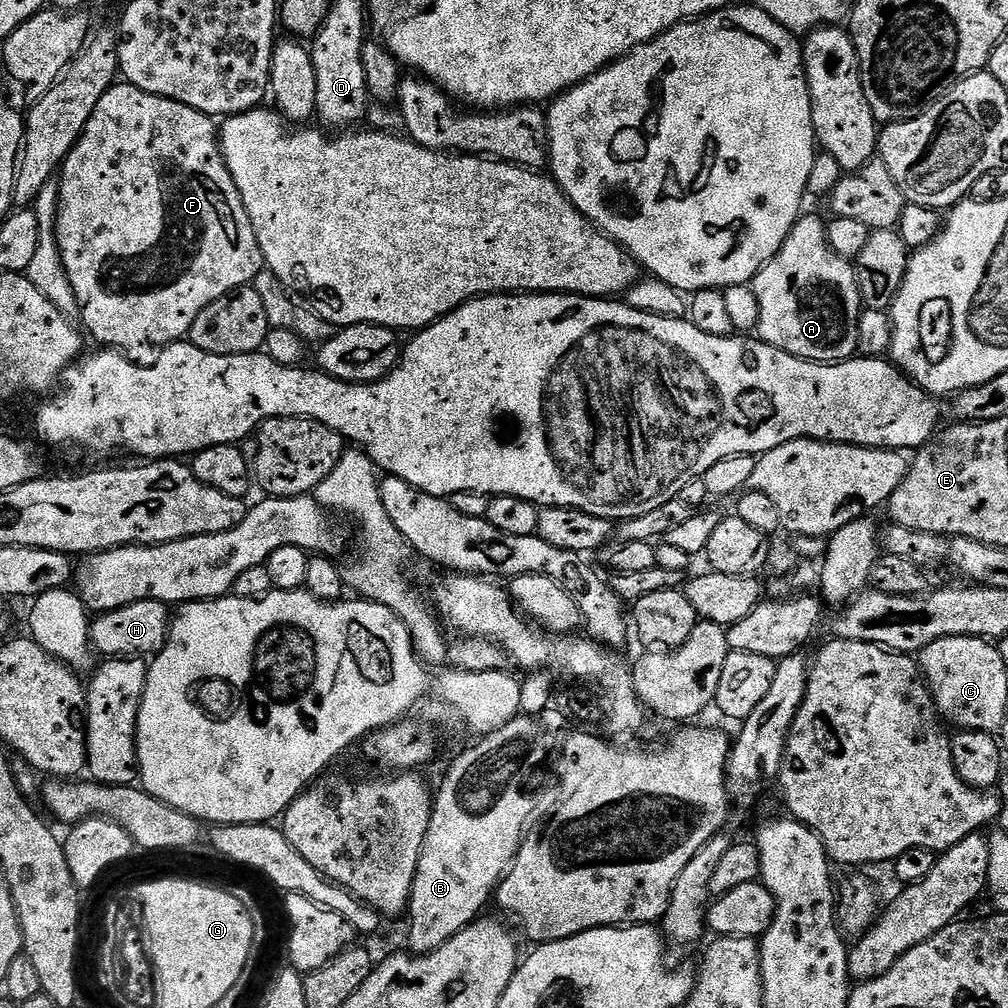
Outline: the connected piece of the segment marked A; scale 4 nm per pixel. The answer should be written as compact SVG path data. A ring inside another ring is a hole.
M808 214L801 215L795 226L790 230L786 242L782 242L778 254L774 254L774 258L770 258L770 262L766 262L766 266L762 266L762 270L758 270L758 274L752 280L750 287L754 298L758 298L760 321L756 327L756 332L758 333L759 339L763 340L764 343L774 346L786 354L799 356L801 360L815 360L817 364L839 364L840 361L851 360L857 355L858 326L860 325L860 314L862 311L858 278L856 277L853 261L843 260L838 254L834 254L834 250L828 244L828 230L823 219L820 221L816 216L808 216Z

